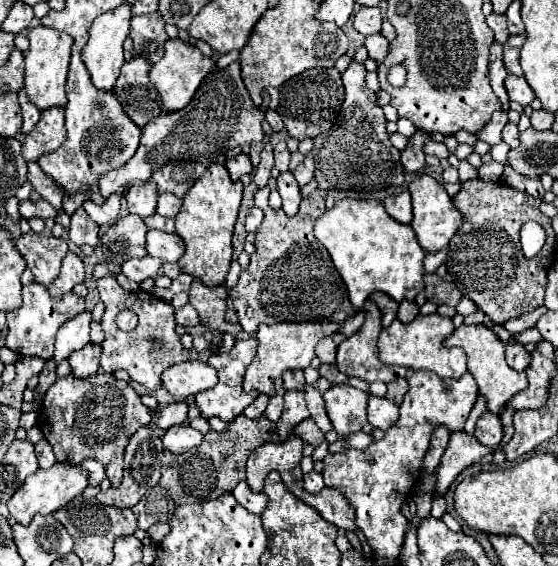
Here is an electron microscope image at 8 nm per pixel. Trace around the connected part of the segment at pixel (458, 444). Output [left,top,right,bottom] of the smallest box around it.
[435,431,491,495]

